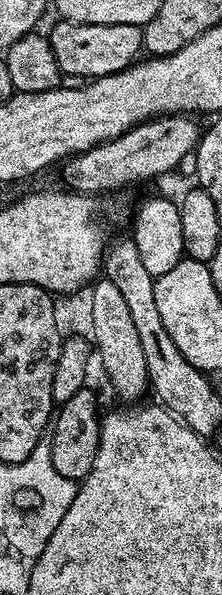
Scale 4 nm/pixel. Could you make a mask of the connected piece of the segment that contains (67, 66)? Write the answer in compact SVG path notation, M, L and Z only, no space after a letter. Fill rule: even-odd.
M56 20L49 32L53 47L53 56L57 59L60 74L75 79L94 79L119 73L140 60L143 48L143 30L129 23L97 23L96 25L78 25L72 21Z

